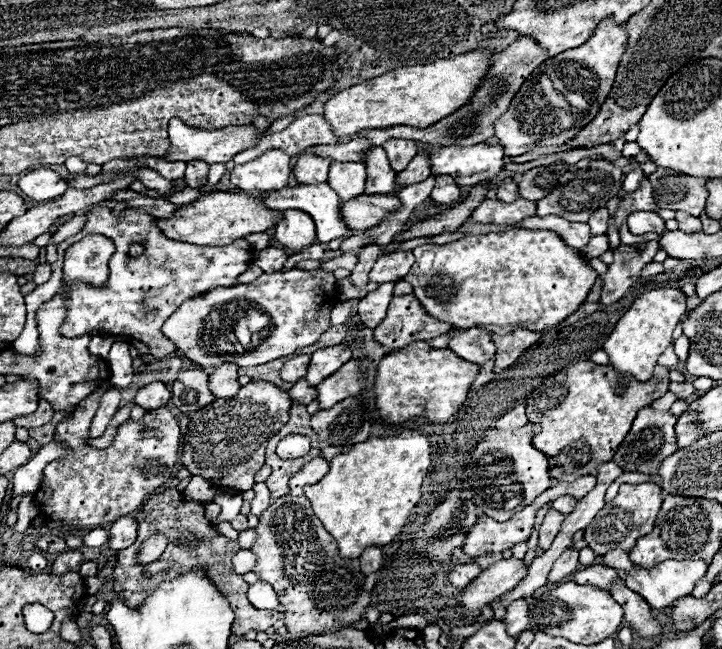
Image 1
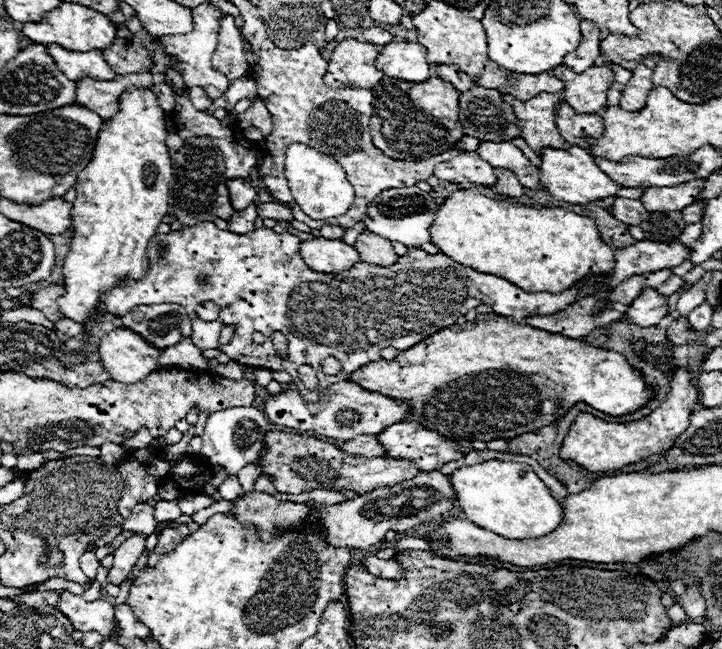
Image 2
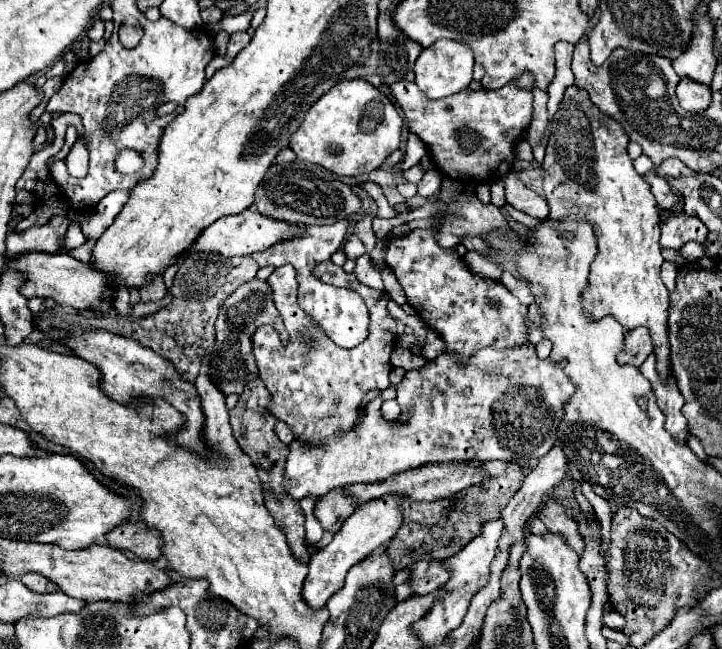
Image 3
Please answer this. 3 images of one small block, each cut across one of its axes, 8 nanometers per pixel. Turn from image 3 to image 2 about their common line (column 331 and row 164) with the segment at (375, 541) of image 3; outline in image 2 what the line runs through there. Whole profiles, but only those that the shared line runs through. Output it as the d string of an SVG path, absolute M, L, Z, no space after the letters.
M570 146L568 150L546 148L542 150L540 158L542 158L540 180L554 200L564 200L570 204L588 204L588 202L596 202L604 198L614 198L616 192L622 188L618 182L606 176L606 172L602 172L596 166L594 156L580 146Z

